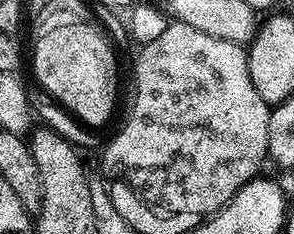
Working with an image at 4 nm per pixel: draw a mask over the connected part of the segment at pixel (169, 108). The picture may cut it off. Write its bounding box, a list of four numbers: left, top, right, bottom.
[103,22,271,218]

